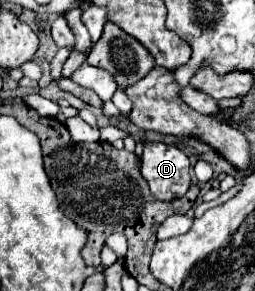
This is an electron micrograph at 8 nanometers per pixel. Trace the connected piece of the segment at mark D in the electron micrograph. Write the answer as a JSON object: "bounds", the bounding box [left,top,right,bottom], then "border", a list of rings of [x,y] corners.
{"bounds":[141,141,191,201],"border":[[[145,141],[141,157],[141,175],[159,201],[183,197],[191,185],[189,157],[175,145],[163,141]]]}

